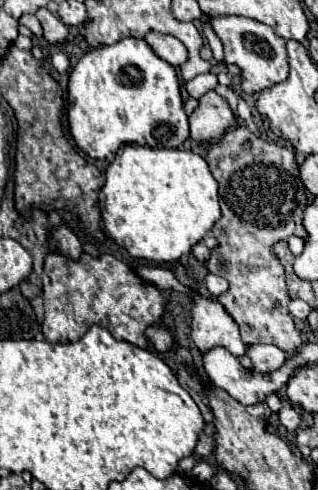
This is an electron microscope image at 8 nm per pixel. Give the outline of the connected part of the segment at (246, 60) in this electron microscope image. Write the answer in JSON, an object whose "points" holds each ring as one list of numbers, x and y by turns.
{"points":[[214,17,212,27,224,45,224,61,240,67,240,89,244,95,254,95,276,83,288,79,290,65,286,53,286,41,280,39,272,27,244,17]]}

